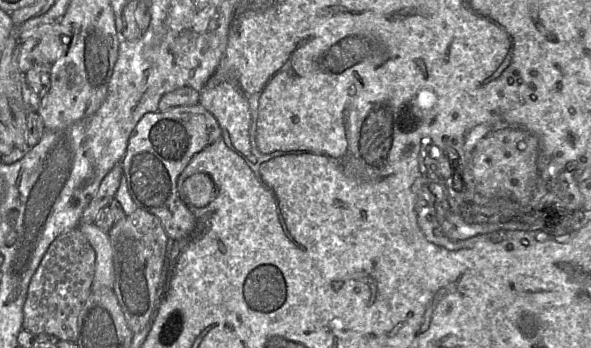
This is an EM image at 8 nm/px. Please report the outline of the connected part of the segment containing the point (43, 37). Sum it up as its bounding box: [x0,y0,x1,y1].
[19,22,60,74]

